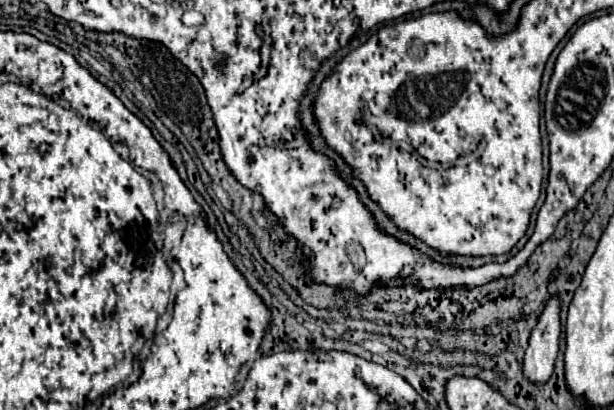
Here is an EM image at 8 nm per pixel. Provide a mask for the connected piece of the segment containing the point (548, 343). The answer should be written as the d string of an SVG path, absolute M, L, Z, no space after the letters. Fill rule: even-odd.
M551 298L529 338L529 346L525 350L523 374L533 384L545 384L553 374L553 364L559 350L559 300Z

